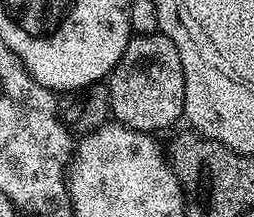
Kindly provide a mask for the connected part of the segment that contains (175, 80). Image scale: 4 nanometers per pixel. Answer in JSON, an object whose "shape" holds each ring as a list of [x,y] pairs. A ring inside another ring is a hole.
{"shape":[[[141,34],[130,37],[119,64],[107,79],[109,108],[122,126],[153,134],[182,121],[185,112],[186,82],[178,48],[166,34]]]}

